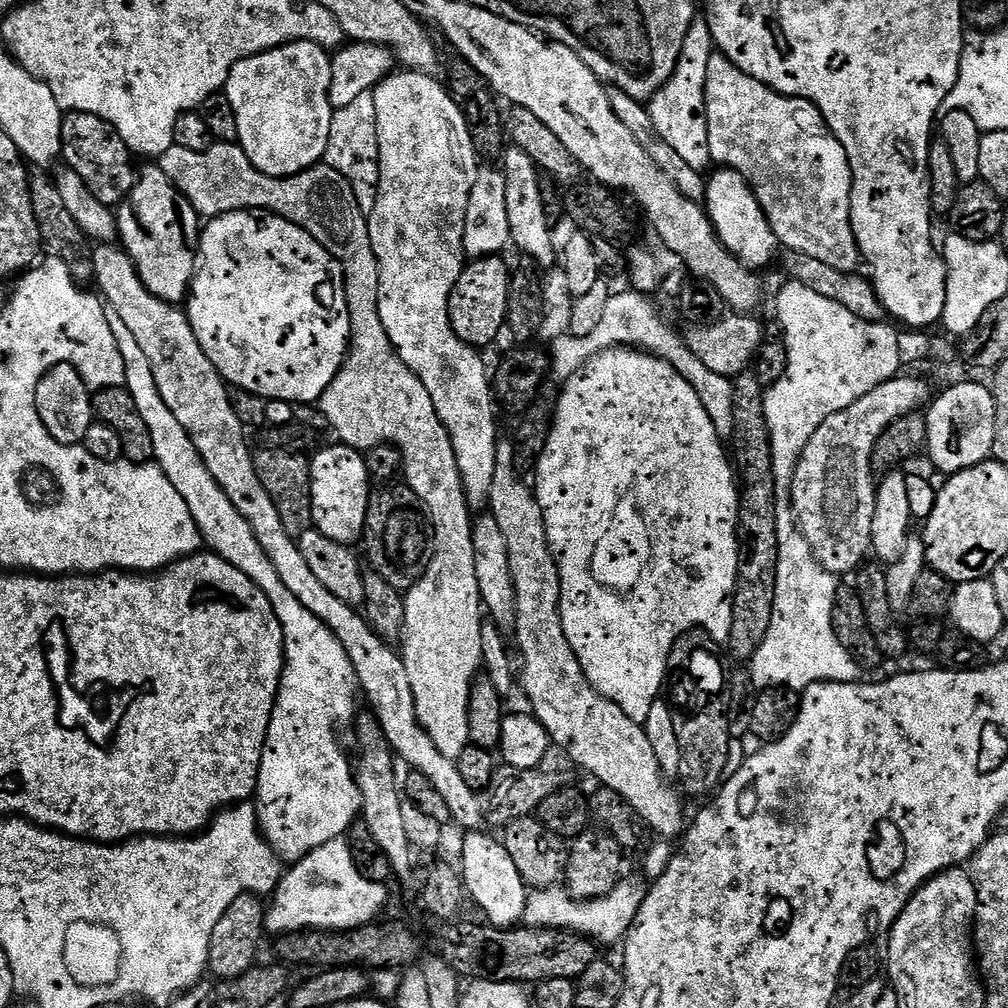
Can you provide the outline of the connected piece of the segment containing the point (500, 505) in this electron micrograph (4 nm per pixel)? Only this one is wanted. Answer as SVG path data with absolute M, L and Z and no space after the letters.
M506 442L497 443L496 446L496 470L494 486L488 499L490 515L498 522L502 534L508 543L508 557L510 558L510 572L514 578L516 594L516 644L520 647L520 660L524 665L519 665L518 680L524 684L524 692L528 695L528 704L531 715L548 732L548 739L556 744L577 764L585 768L597 785L616 791L626 803L634 808L644 819L649 829L657 837L679 837L685 831L684 804L680 801L681 793L671 788L669 781L654 758L654 746L650 746L650 738L644 732L644 725L626 718L622 710L610 698L598 694L594 686L586 678L570 642L566 642L562 630L562 618L560 617L560 571L546 538L546 526L542 518L542 510L536 501L535 491L528 488L520 481L521 473L518 471L516 461L512 455L512 444Z

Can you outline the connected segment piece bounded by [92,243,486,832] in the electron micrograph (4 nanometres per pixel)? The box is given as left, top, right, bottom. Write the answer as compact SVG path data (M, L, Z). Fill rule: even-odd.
M97 243L95 247L92 252L92 272L100 287L99 295L106 301L107 307L118 310L127 328L133 332L138 346L142 346L142 354L146 354L150 370L154 370L154 383L158 386L158 394L162 394L162 402L166 402L166 407L173 412L174 418L178 418L186 434L190 434L198 454L202 454L206 470L210 470L218 486L226 490L226 498L230 498L238 514L250 522L250 530L254 530L254 538L258 538L262 550L266 550L266 558L270 558L274 570L278 570L282 586L286 586L286 590L290 590L290 594L294 594L294 598L298 598L298 602L302 602L302 606L306 606L306 610L310 610L310 614L321 620L332 631L334 638L342 642L342 650L346 650L346 658L350 658L350 666L354 666L356 671L357 685L374 707L374 718L379 722L393 753L399 759L401 757L413 771L425 774L437 787L456 826L459 825L466 832L479 831L486 822L483 801L479 793L463 781L455 761L441 754L418 722L414 694L403 657L373 631L357 609L334 598L334 594L330 594L330 590L318 582L314 570L310 570L310 566L306 566L306 558L302 558L299 543L293 536L286 534L286 526L282 526L282 518L278 515L278 506L274 506L274 498L266 494L266 486L262 486L262 478L258 478L256 473L256 457L253 449L248 449L249 433L242 422L238 422L234 406L230 406L229 385L210 358L206 358L191 319L187 315L183 316L177 305L167 304L162 298L150 294L127 252L115 243Z

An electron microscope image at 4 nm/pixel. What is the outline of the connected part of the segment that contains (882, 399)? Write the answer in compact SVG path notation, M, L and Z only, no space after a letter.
M898 374L893 380L882 382L882 386L874 386L874 390L858 398L854 406L830 414L830 418L814 430L814 438L806 442L806 450L802 450L796 463L792 512L800 533L810 542L814 558L828 572L852 574L865 563L864 555L869 555L872 546L878 483L872 475L874 446L896 420L913 415L933 399L934 392L926 381L904 375Z

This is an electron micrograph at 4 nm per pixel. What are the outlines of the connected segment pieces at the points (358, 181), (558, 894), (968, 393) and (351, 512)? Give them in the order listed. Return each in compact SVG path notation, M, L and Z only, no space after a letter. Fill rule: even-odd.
M365 94L362 98L354 98L350 106L333 111L330 142L323 163L329 168L338 170L338 174L342 174L352 183L352 189L358 198L358 206L364 213L371 214L376 205L376 194L380 182L378 126L376 125L374 98L371 94Z
M628 878L621 879L608 896L597 900L575 900L564 886L538 888L529 895L523 923L533 928L564 928L568 932L587 936L600 946L619 945L632 928L634 918L644 901L645 891L645 885Z
M956 384L953 388L948 388L944 393L937 395L935 399L927 405L926 419L928 421L928 442L926 451L932 459L932 464L943 474L961 472L970 466L978 466L992 455L994 446L994 398L991 387L980 384Z
M335 442L324 448L315 457L311 457L312 465L312 523L315 531L326 534L326 538L334 538L334 542L356 546L361 543L366 526L366 510L370 495L370 481L366 462L357 449L348 447L343 442Z

